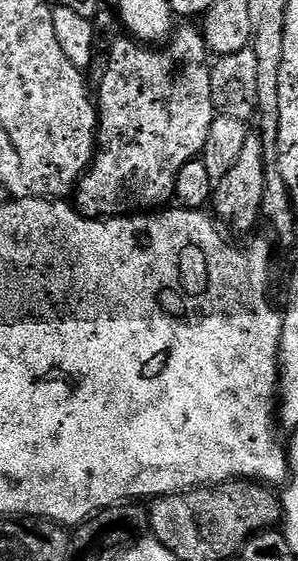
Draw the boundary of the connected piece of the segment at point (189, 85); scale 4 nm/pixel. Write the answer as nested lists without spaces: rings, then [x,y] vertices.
[[[178,27],[170,35],[164,46],[146,46],[133,38],[117,40],[113,49],[109,52],[109,65],[105,68],[105,77],[101,80],[101,100],[99,96],[99,147],[93,157],[93,163],[88,172],[81,177],[76,189],[75,207],[83,216],[89,216],[92,220],[107,220],[115,216],[132,216],[145,214],[150,210],[160,209],[168,200],[174,199],[173,191],[175,182],[179,178],[179,170],[187,166],[194,158],[200,157],[205,150],[207,134],[211,130],[215,119],[215,105],[213,102],[213,70],[211,67],[211,53],[209,45],[205,43],[205,37],[200,31],[193,28]]]

